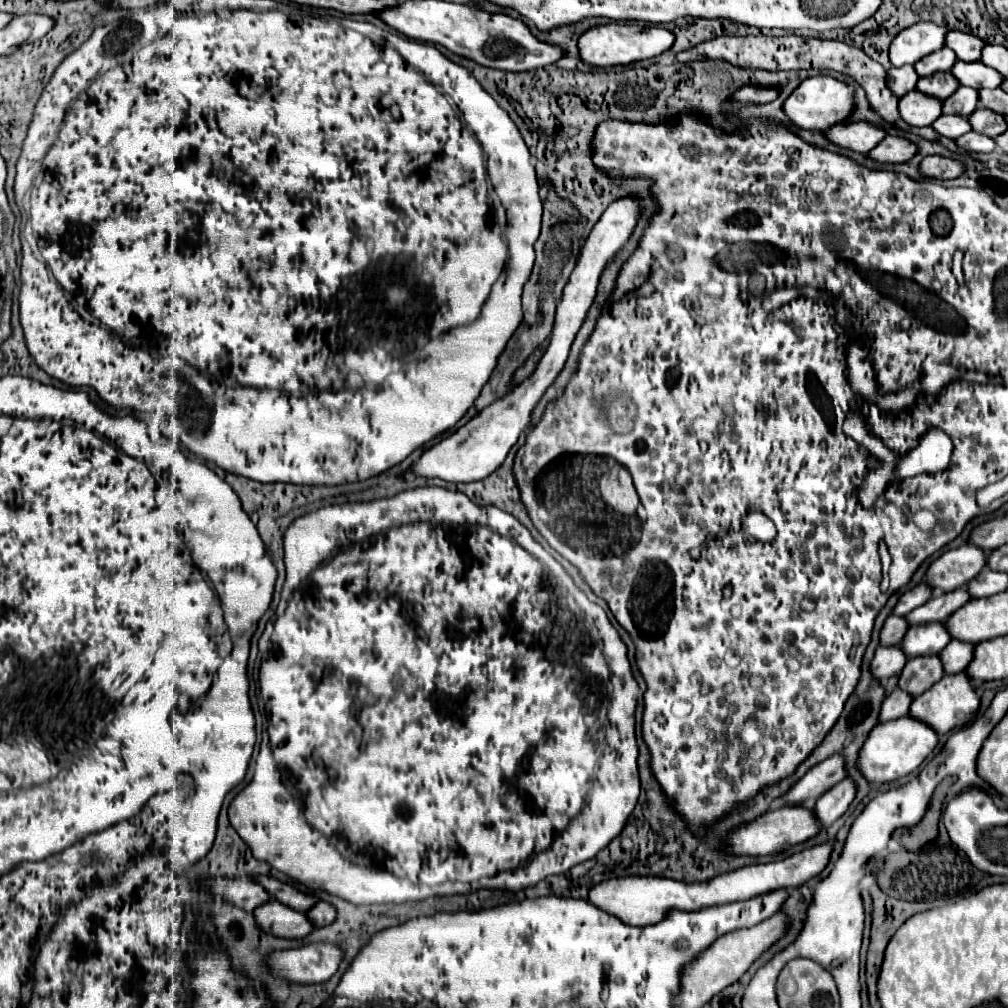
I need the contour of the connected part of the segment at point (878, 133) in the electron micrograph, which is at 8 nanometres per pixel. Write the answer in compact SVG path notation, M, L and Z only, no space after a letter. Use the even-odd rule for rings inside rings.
M843 122L827 130L831 142L863 154L871 152L885 136L885 130L871 122Z

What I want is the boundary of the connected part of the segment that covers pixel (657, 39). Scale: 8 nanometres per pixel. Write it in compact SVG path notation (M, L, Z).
M605 24L605 26L597 26L587 30L581 38L579 38L579 50L581 50L581 58L589 64L595 66L615 66L615 64L629 64L635 60L647 60L653 58L665 50L671 48L671 44L675 42L673 32L669 32L667 28L661 26L653 26L653 24Z

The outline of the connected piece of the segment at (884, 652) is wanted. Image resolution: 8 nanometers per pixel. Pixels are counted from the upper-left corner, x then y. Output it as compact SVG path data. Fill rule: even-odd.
M879 646L875 652L875 658L871 662L873 676L879 680L887 680L903 670L907 662L907 656L901 646Z

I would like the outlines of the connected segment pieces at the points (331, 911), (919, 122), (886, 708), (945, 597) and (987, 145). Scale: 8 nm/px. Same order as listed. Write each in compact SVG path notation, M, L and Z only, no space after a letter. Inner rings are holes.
M319 902L319 904L315 904L311 910L309 910L309 914L307 914L311 920L313 920L313 924L319 928L323 928L323 926L329 926L329 924L333 924L335 922L335 918L337 918L337 910L335 910L335 906L331 906L329 902Z
M913 90L901 98L899 112L901 118L911 126L931 126L941 116L941 106L943 100Z
M895 688L881 706L881 722L901 718L909 714L909 706L913 702L913 696L909 692L903 692L901 688Z
M957 588L947 594L937 594L929 600L929 604L923 604L923 608L915 608L907 614L909 624L925 624L925 622L943 622L949 618L957 608L963 608L971 600L971 594L967 588Z
M967 132L965 136L959 136L957 144L969 152L993 152L993 150L997 150L995 140L985 136L985 134L979 134L979 132Z

